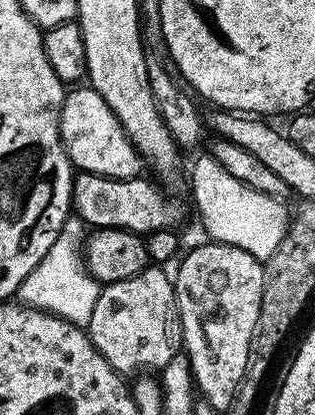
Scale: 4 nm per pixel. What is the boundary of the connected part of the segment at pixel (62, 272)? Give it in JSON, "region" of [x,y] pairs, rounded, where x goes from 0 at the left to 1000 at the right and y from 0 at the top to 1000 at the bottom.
{"region":[[[181,581],[133,619],[127,636],[79,660],[63,680],[57,720],[86,737],[124,740],[130,749],[194,761],[219,778],[273,783],[298,754],[324,692],[279,653],[248,595],[203,583]]]}

